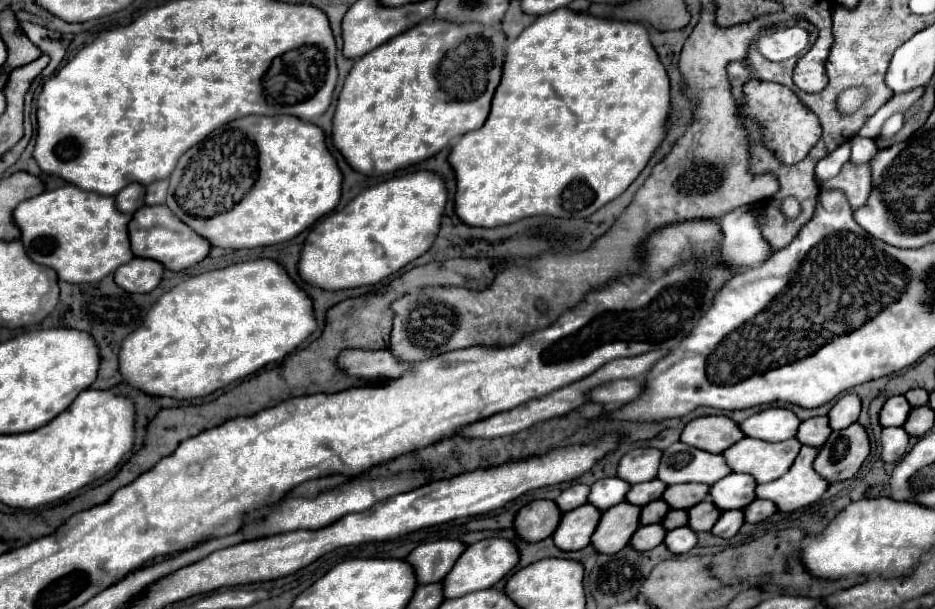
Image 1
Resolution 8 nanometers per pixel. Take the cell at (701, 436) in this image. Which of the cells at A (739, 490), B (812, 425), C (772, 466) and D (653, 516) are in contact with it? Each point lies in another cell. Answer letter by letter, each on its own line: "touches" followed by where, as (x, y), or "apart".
A: apart
B: apart
C: touches (733, 444)
D: apart

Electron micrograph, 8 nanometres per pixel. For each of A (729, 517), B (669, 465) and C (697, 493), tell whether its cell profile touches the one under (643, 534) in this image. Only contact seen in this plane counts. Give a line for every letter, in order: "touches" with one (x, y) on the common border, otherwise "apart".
A: apart
B: apart
C: apart

